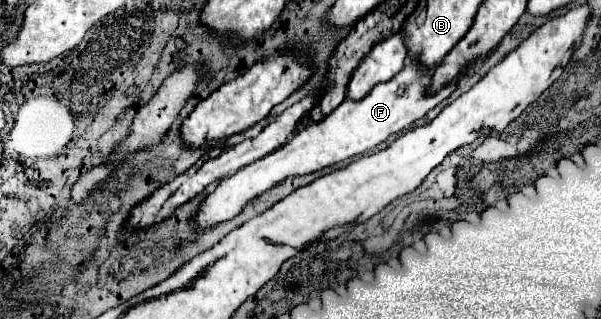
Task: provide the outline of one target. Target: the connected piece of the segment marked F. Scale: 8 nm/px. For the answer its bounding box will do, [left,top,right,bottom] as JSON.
[194,61,460,233]

